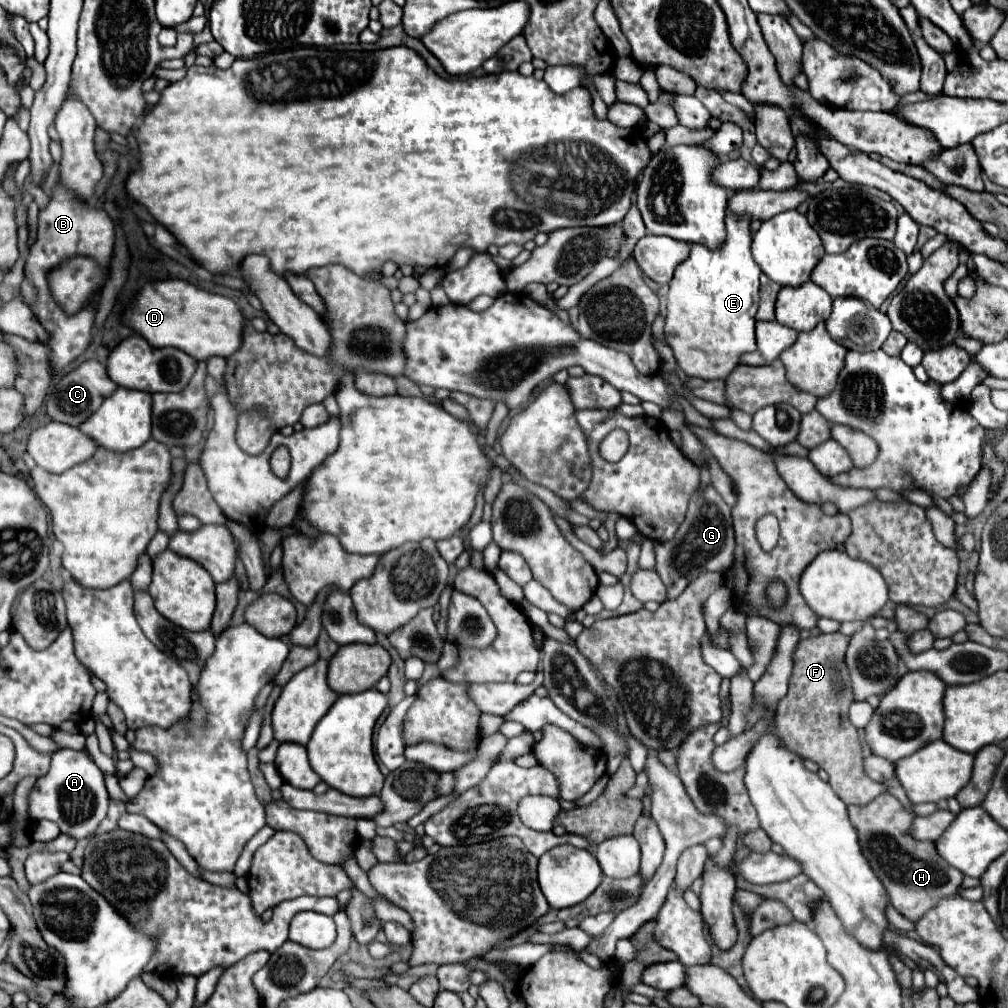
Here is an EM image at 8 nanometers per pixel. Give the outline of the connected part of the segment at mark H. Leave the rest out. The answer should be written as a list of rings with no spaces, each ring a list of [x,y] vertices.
[[[881,794],[867,806],[849,806],[849,818],[859,832],[865,858],[889,894],[891,906],[907,920],[917,922],[939,902],[939,898],[959,894],[963,874],[937,854],[935,842],[919,842],[909,834],[913,816],[903,810],[895,796]]]

